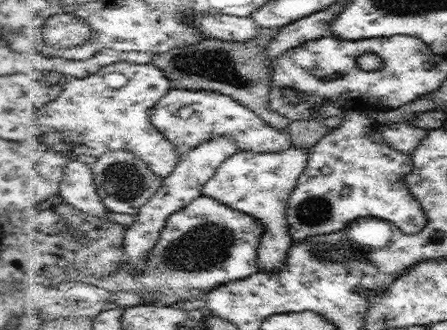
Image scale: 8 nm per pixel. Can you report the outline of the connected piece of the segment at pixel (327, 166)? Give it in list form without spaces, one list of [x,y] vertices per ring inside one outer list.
[[[346,111],[346,121],[331,131],[310,151],[310,163],[299,179],[288,206],[289,222],[295,241],[302,242],[318,234],[331,234],[347,229],[357,219],[377,218],[390,221],[411,234],[419,234],[428,227],[429,215],[424,204],[413,193],[408,176],[415,170],[413,155],[395,150],[384,139],[383,124],[364,112]]]

